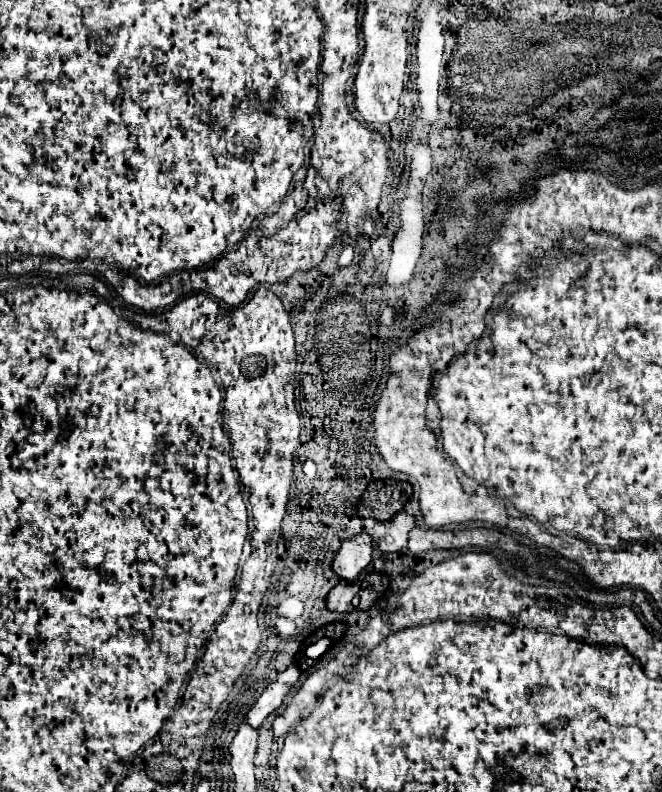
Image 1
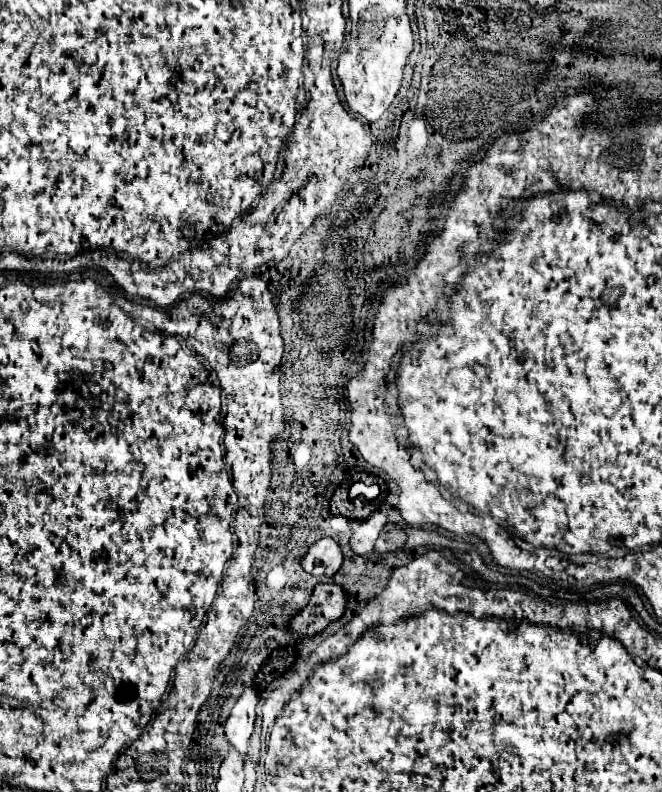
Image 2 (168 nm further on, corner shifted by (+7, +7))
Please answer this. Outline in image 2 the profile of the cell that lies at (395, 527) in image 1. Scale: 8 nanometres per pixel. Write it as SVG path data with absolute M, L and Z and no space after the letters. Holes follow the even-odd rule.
M374 511L366 521L362 521L362 525L354 531L352 539L350 539L350 547L354 553L358 555L368 555L374 551L374 543L380 535L380 531L384 529L384 525L388 523L386 513L382 511Z

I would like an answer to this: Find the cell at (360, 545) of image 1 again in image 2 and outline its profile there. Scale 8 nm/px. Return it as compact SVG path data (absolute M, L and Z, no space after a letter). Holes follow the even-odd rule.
M324 537L308 549L308 555L304 557L302 567L310 575L332 577L340 569L342 563L344 563L344 555L338 541L332 537Z

